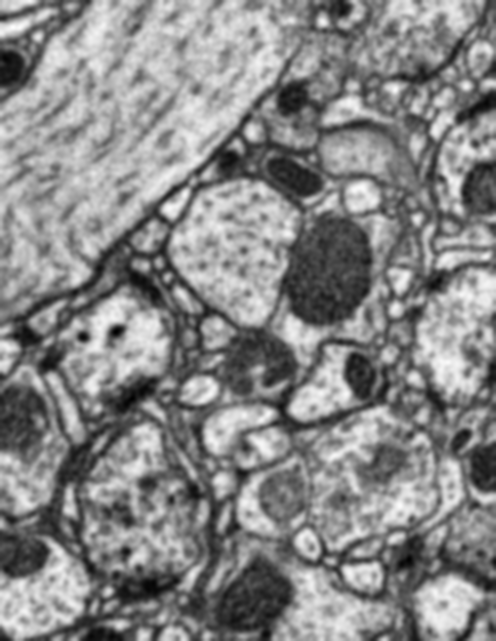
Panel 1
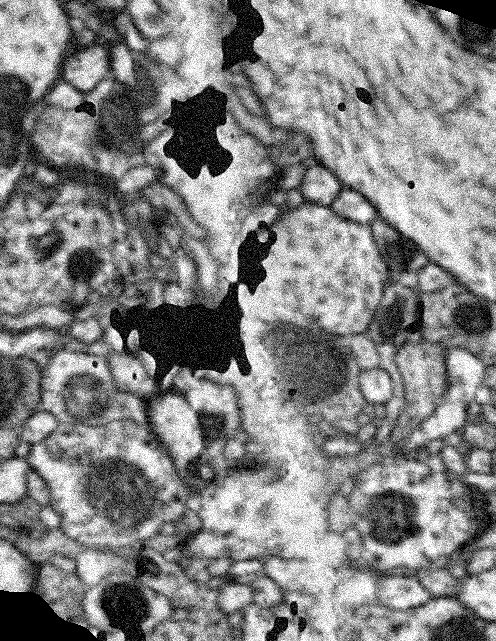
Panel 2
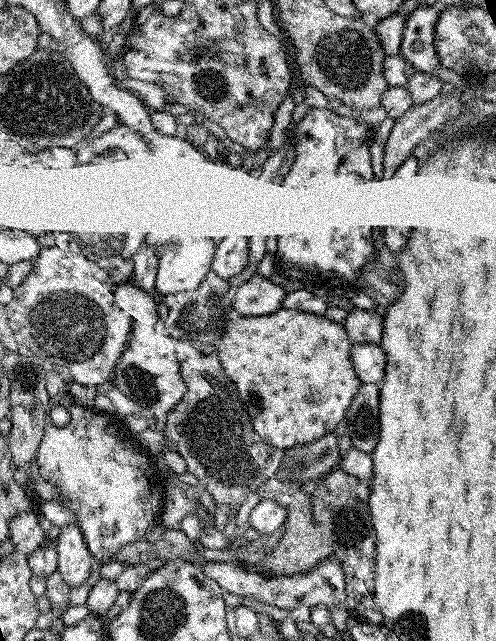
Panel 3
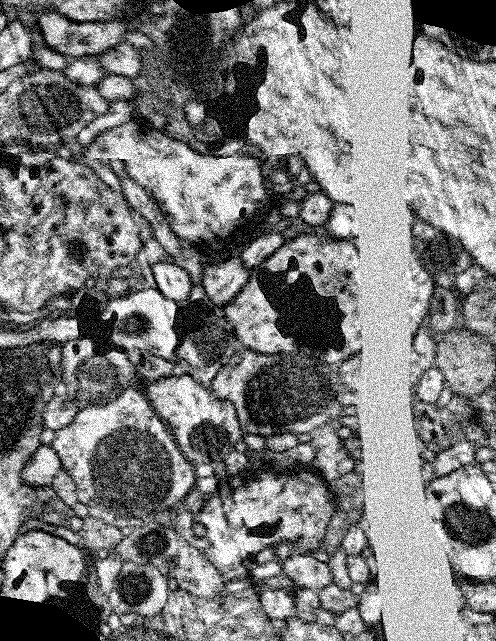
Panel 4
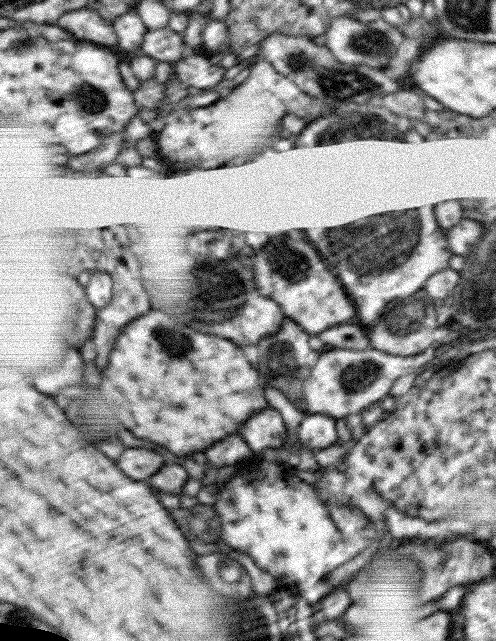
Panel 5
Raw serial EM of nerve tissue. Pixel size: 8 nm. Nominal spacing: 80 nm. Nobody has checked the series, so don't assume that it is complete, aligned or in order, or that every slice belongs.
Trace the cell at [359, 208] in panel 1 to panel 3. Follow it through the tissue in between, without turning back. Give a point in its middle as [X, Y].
[267, 517]

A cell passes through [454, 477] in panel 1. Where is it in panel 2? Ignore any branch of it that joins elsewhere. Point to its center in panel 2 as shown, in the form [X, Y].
[92, 565]

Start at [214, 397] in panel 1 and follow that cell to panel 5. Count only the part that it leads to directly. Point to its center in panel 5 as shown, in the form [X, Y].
[317, 432]

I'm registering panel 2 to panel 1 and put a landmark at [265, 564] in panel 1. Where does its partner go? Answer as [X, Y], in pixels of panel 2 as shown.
[11, 388]

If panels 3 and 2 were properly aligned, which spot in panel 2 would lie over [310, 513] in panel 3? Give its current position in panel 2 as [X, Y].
[437, 340]

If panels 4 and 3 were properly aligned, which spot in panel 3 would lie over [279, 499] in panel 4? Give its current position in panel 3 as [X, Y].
[127, 481]

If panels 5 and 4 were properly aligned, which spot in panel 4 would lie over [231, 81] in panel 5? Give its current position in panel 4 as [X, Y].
[264, 555]

